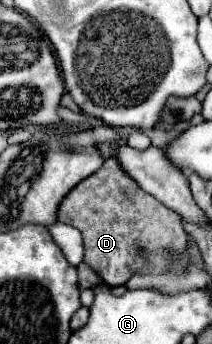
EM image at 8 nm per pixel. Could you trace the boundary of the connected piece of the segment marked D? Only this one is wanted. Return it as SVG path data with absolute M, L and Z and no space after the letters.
M116 157L106 159L96 173L80 181L62 199L58 221L82 231L86 247L84 263L88 263L110 287L124 285L132 275L174 273L162 251L170 249L176 255L184 255L188 249L182 217L140 189L138 183L122 171Z

